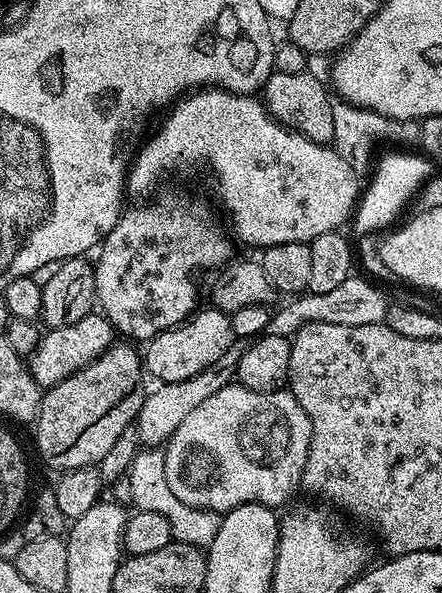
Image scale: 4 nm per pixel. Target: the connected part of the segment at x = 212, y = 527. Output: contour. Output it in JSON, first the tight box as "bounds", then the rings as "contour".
{"bounds":[126,448,222,548],"contour":[[[144,448],[136,454],[131,468],[126,472],[131,485],[131,505],[137,511],[156,512],[169,521],[172,537],[177,542],[207,548],[217,535],[222,516],[219,511],[190,507],[175,498],[166,480],[164,453],[158,448]]]}

